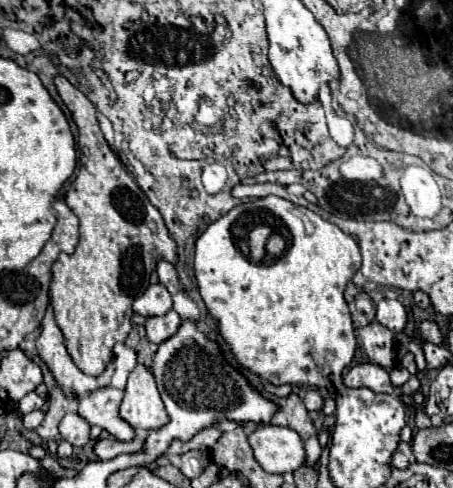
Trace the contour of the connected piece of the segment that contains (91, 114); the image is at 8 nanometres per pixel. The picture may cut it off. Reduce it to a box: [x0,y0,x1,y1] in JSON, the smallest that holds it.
[50,77,176,377]

